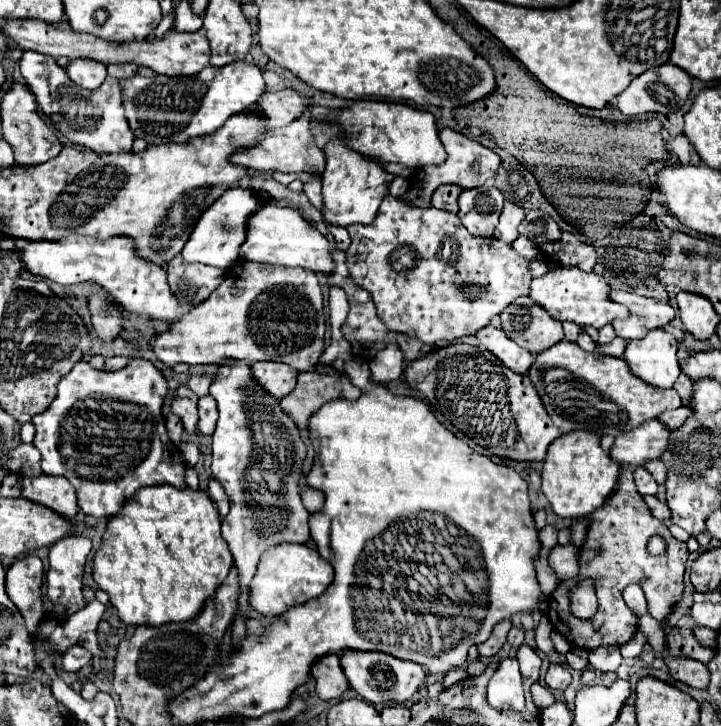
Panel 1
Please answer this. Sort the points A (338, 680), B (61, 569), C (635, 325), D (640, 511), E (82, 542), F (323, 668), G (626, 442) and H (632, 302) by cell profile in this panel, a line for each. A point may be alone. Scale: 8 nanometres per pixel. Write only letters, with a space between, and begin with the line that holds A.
A F
B E
C H
D
G

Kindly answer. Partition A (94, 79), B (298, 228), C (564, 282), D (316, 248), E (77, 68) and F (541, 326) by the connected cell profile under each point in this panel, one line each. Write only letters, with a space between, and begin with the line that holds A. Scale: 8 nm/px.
A E
B D
C
F

